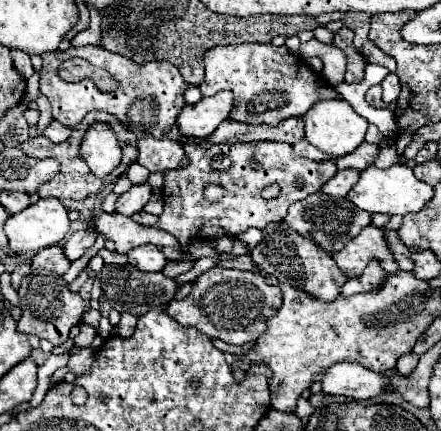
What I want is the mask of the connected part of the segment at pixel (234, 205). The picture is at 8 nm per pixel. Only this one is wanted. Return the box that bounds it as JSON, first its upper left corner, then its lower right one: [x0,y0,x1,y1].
[156,142,338,254]

